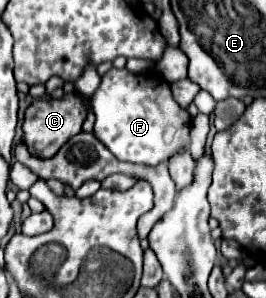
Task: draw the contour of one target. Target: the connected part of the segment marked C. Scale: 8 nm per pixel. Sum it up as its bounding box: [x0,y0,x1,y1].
[24,91,86,157]

